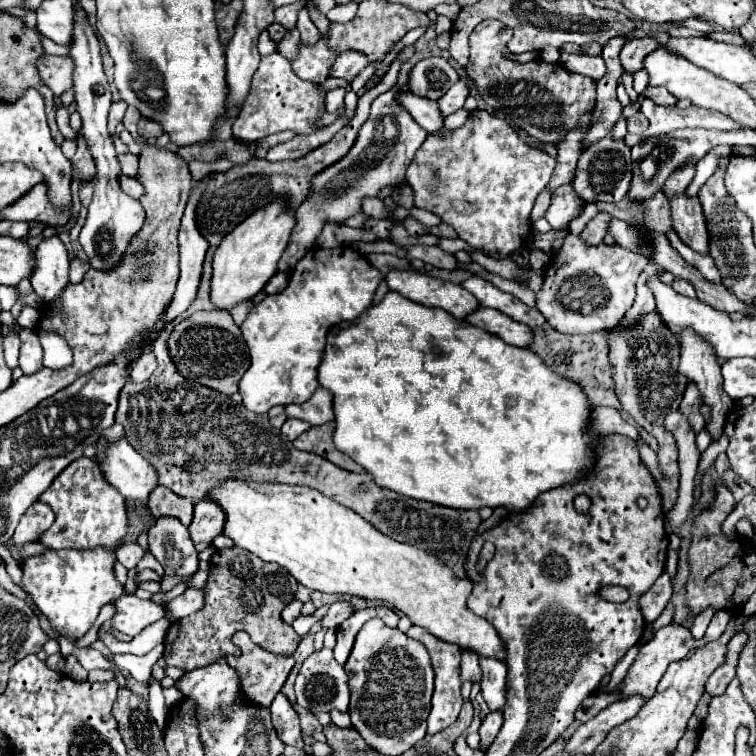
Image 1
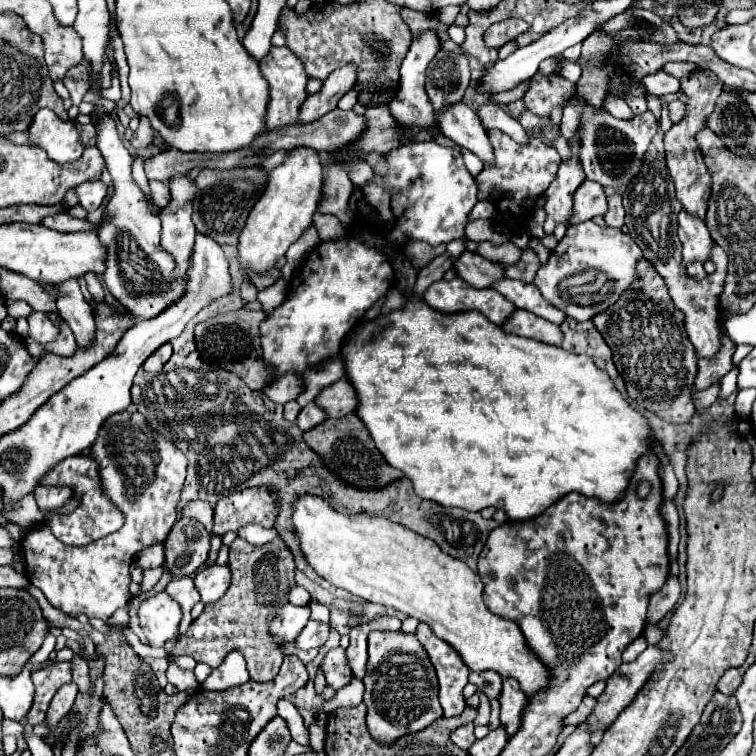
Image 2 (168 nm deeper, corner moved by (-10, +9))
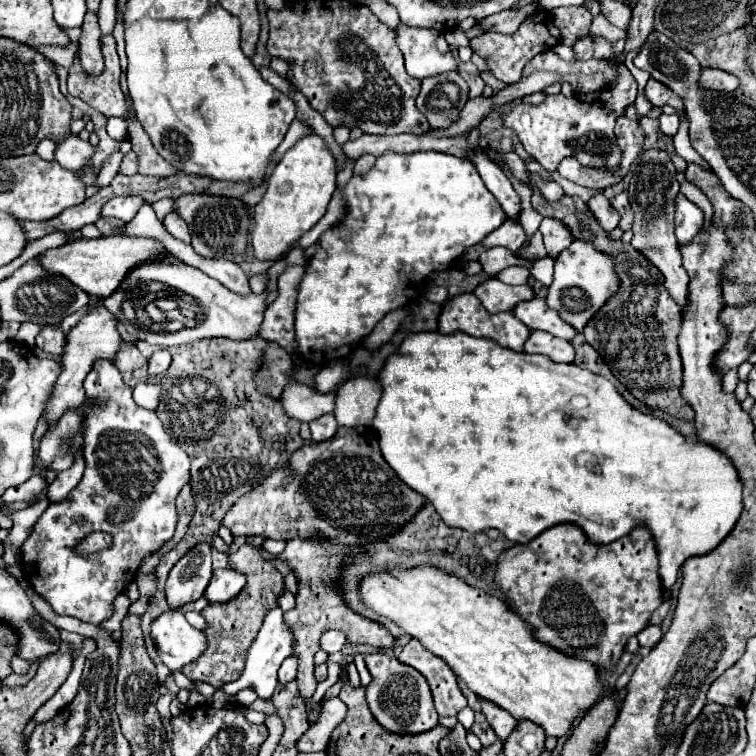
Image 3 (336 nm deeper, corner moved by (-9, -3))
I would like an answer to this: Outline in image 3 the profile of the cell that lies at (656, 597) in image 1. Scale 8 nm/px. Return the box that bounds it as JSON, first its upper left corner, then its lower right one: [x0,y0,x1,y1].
[638,624,662,646]

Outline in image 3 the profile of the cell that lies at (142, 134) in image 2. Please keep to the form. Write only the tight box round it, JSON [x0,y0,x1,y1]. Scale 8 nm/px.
[120,152,138,176]

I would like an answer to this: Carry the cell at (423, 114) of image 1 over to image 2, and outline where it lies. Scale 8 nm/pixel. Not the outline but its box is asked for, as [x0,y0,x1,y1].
[437,102,495,164]

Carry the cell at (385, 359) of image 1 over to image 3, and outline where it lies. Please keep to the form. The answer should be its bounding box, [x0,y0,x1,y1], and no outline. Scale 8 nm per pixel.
[372,332,742,590]

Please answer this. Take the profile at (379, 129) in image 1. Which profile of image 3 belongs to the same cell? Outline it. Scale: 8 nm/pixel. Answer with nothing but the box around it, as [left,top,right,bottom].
[396,24,456,80]

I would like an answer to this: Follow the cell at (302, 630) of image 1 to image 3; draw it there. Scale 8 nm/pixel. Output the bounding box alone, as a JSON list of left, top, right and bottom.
[220,608,294,698]

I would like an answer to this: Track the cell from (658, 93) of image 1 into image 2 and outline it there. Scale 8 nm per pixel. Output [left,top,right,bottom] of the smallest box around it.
[643,70,679,96]

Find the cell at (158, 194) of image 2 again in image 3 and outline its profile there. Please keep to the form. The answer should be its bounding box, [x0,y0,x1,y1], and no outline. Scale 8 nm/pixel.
[164,212,190,242]

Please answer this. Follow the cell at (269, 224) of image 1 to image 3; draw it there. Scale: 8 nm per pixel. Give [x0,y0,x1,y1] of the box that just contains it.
[252,134,336,260]

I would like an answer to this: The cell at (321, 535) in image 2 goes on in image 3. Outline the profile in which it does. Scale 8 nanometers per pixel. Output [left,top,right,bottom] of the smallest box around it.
[358,564,602,736]

